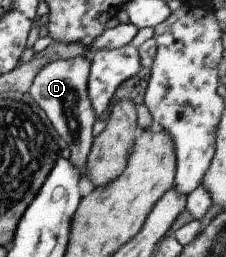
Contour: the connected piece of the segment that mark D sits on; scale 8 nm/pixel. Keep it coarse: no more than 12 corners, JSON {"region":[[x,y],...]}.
{"region":[[89,55],[54,60],[28,90],[86,174],[97,120]]}

